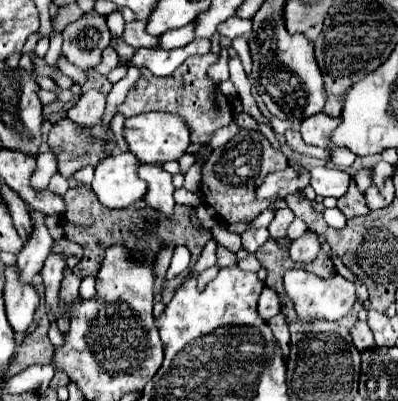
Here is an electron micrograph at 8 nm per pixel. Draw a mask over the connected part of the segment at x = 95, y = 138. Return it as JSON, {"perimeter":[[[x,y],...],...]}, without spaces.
{"perimeter":[[[68,117],[54,123],[48,145],[50,151],[58,157],[58,171],[70,179],[74,171],[84,165],[98,165],[104,159],[104,143],[108,141],[108,131],[102,121],[86,133],[78,133],[78,127]]]}

